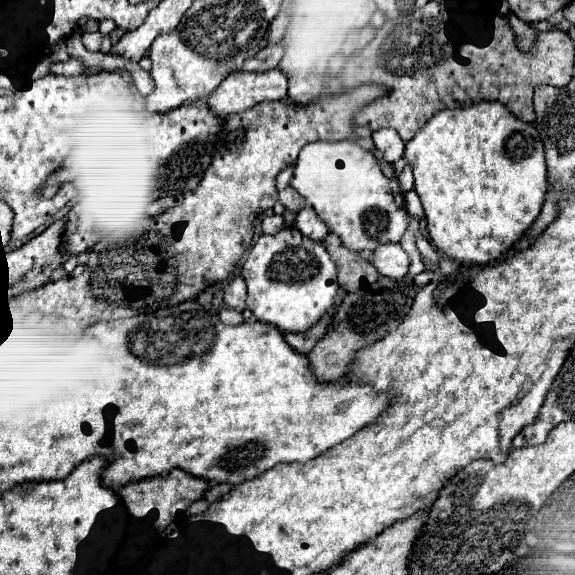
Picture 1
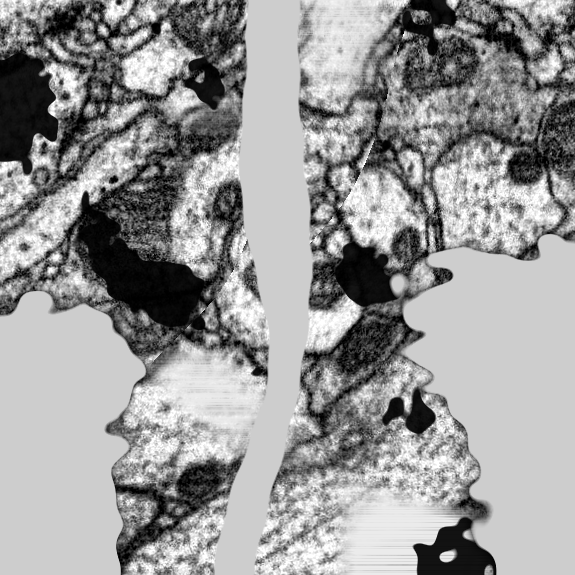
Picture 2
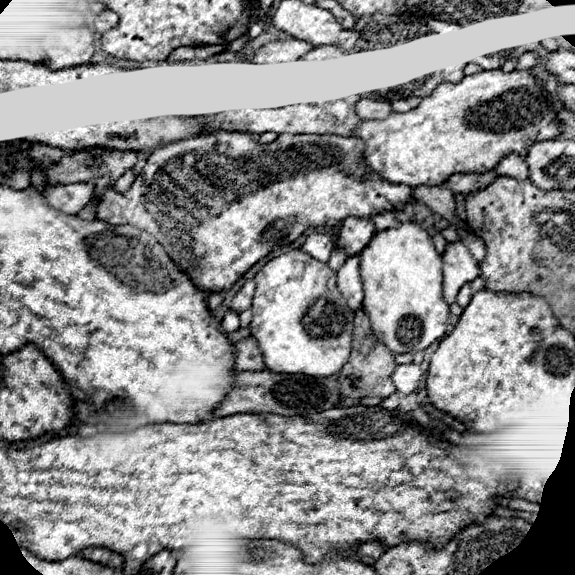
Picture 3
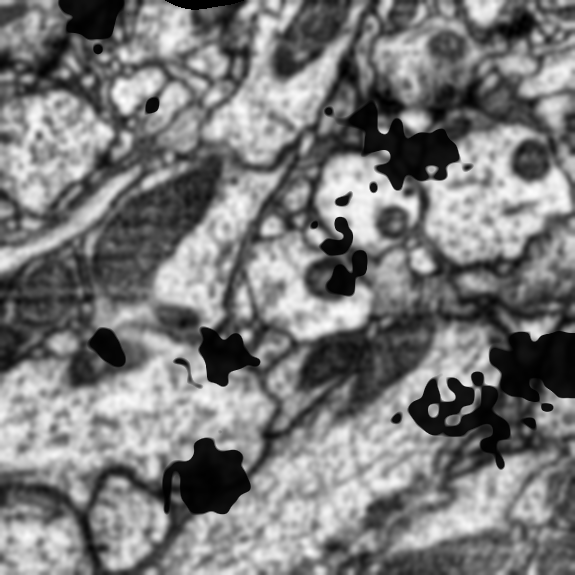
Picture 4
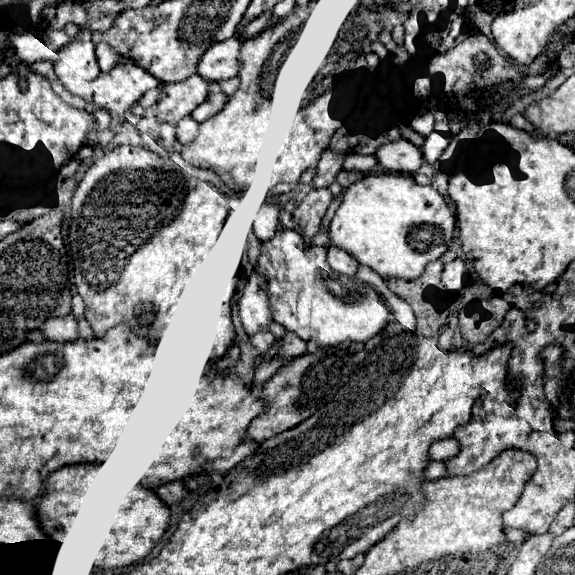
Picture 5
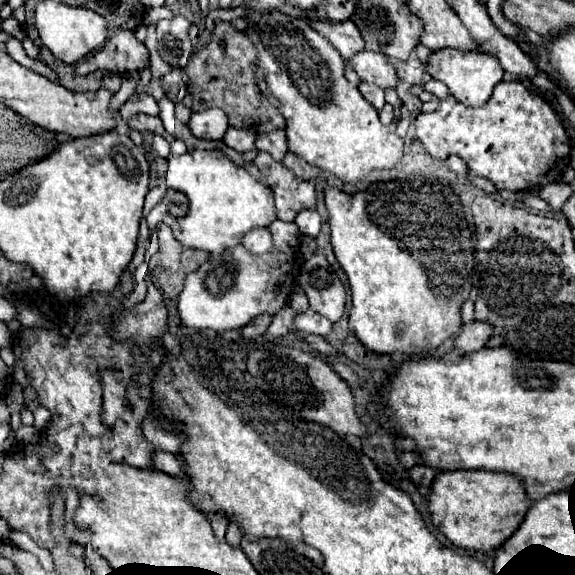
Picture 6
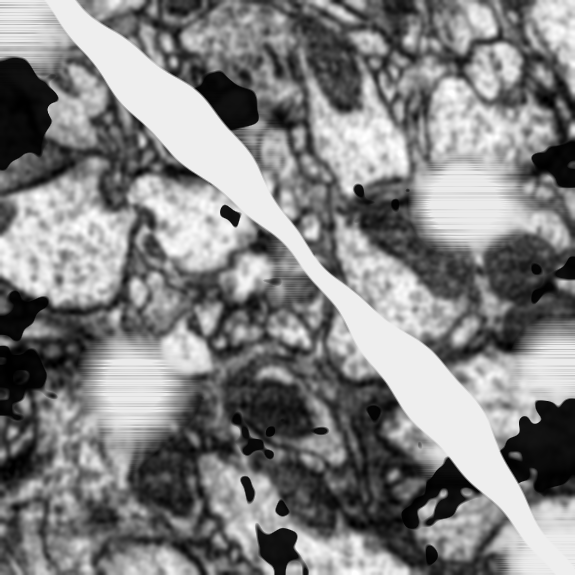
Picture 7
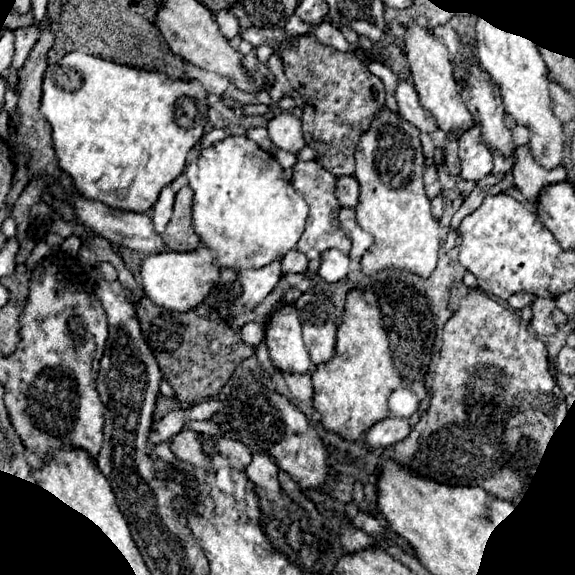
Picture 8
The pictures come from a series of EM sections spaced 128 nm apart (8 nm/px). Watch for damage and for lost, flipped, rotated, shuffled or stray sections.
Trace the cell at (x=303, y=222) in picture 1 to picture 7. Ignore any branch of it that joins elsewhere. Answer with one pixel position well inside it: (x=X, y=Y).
(x=253, y=270)

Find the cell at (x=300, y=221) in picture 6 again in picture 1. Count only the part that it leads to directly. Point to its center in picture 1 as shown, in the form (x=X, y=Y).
(x=272, y=225)

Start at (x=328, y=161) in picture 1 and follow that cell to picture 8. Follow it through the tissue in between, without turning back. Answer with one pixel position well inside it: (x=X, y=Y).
(x=247, y=213)

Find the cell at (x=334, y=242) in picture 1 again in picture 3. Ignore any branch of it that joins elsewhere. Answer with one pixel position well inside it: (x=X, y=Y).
(x=365, y=375)

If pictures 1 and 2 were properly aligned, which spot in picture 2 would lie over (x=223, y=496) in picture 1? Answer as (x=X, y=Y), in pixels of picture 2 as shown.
(x=193, y=510)

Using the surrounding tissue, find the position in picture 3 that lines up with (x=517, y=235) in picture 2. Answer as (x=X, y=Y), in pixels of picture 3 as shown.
(x=510, y=403)

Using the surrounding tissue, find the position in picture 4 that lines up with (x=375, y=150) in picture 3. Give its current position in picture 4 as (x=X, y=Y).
(x=259, y=116)

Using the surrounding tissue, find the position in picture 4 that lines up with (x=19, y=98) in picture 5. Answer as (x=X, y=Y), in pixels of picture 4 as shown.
(x=57, y=120)

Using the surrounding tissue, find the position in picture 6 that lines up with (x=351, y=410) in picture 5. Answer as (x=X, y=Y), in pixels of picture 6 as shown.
(x=232, y=394)

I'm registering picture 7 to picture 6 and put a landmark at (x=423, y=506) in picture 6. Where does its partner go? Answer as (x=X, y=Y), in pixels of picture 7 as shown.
(x=389, y=529)

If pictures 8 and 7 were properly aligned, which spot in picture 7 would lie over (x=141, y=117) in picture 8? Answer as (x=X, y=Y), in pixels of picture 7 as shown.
(x=69, y=228)

